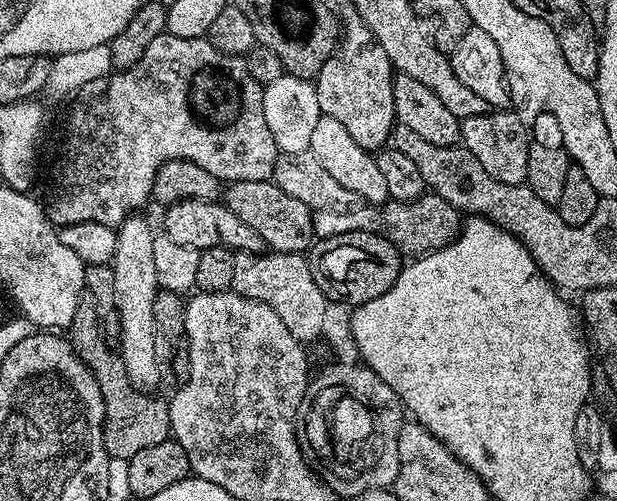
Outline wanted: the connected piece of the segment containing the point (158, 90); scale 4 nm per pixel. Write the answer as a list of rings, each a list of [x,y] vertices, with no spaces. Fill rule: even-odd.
[[[167,30],[161,36],[154,38],[154,42],[150,42],[150,47],[147,48],[146,54],[142,54],[142,58],[138,58],[138,62],[133,68],[125,68],[123,70],[113,71],[111,74],[103,76],[102,78],[94,78],[94,82],[86,82],[86,86],[82,86],[71,97],[72,105],[68,108],[68,117],[64,120],[64,137],[60,140],[60,157],[56,160],[56,169],[52,172],[52,189],[48,192],[48,204],[46,200],[46,211],[49,220],[53,225],[63,226],[65,224],[77,224],[78,222],[98,222],[107,228],[116,228],[123,220],[128,219],[129,216],[139,213],[140,207],[144,203],[149,203],[152,200],[152,187],[154,186],[154,178],[160,167],[163,166],[167,160],[185,160],[186,162],[194,162],[194,166],[202,166],[202,170],[210,170],[210,174],[214,174],[214,178],[218,178],[221,182],[231,182],[237,180],[238,182],[258,182],[259,180],[272,180],[272,171],[276,165],[276,158],[278,149],[274,142],[274,134],[270,134],[270,126],[266,126],[266,110],[262,110],[262,98],[264,97],[264,89],[260,83],[254,78],[254,74],[250,74],[248,69],[248,61],[244,56],[231,56],[222,50],[218,50],[218,46],[214,46],[212,41],[199,36],[198,38],[178,38],[174,34],[170,34]]]

